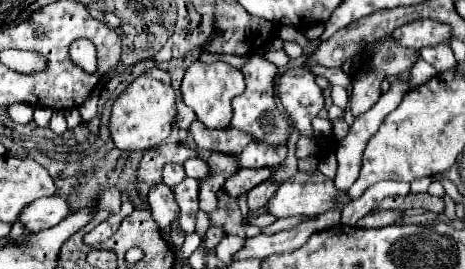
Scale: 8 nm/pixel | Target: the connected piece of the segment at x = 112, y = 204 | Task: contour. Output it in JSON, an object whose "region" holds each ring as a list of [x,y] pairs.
{"region":[[[105,189],[101,193],[101,197],[97,199],[97,207],[99,207],[99,213],[95,215],[95,219],[87,225],[85,231],[81,231],[81,235],[85,235],[87,231],[91,231],[95,225],[99,225],[103,219],[107,219],[109,215],[117,213],[117,209],[121,209],[121,193],[119,189]]]}

